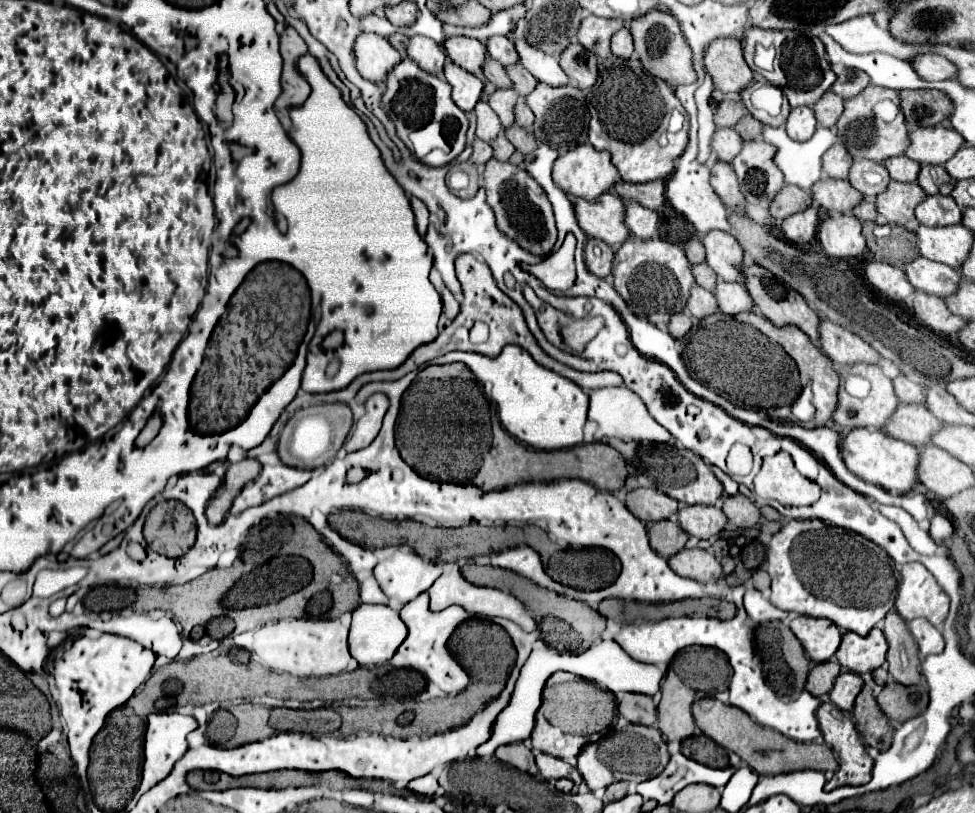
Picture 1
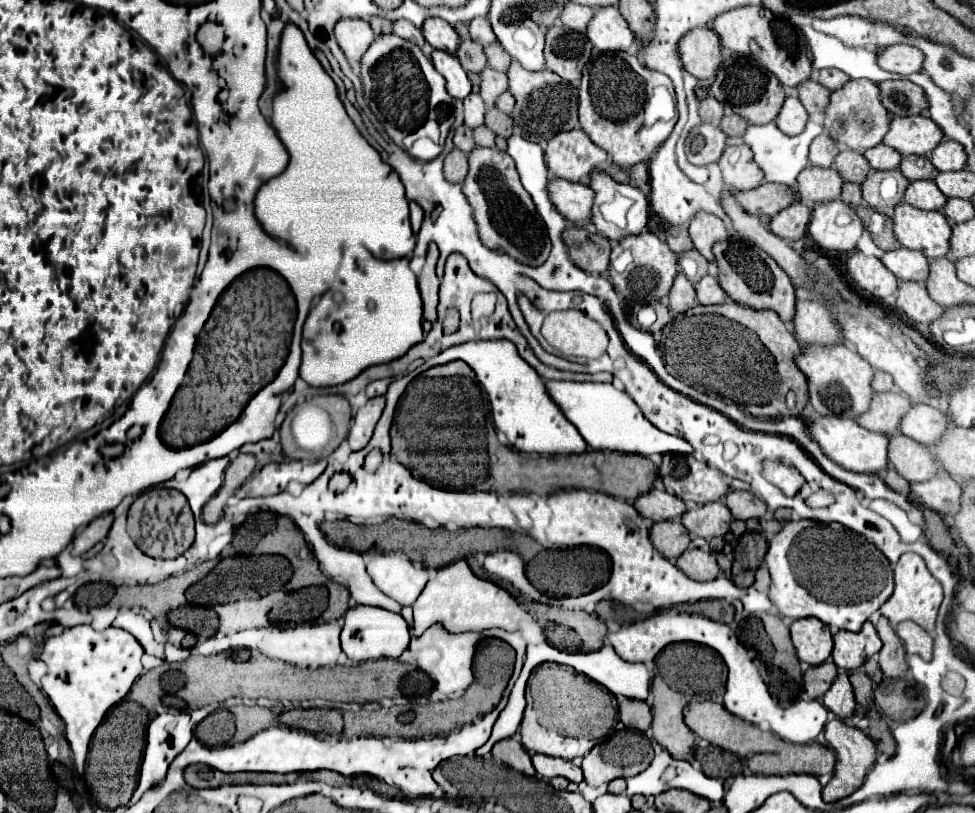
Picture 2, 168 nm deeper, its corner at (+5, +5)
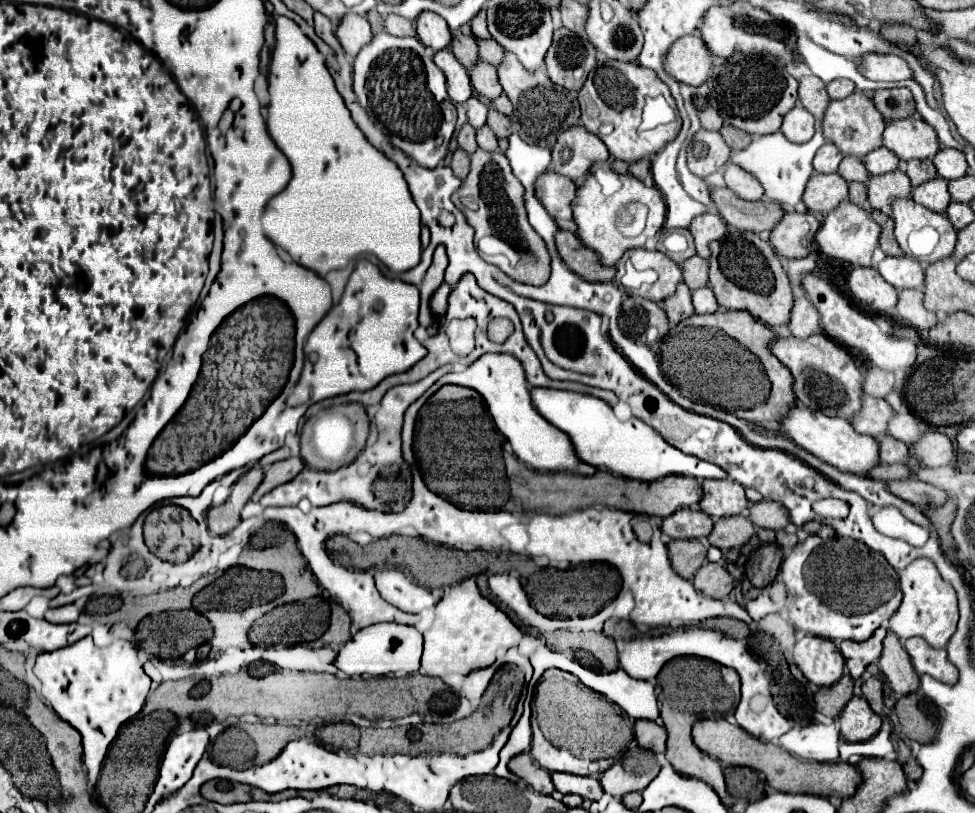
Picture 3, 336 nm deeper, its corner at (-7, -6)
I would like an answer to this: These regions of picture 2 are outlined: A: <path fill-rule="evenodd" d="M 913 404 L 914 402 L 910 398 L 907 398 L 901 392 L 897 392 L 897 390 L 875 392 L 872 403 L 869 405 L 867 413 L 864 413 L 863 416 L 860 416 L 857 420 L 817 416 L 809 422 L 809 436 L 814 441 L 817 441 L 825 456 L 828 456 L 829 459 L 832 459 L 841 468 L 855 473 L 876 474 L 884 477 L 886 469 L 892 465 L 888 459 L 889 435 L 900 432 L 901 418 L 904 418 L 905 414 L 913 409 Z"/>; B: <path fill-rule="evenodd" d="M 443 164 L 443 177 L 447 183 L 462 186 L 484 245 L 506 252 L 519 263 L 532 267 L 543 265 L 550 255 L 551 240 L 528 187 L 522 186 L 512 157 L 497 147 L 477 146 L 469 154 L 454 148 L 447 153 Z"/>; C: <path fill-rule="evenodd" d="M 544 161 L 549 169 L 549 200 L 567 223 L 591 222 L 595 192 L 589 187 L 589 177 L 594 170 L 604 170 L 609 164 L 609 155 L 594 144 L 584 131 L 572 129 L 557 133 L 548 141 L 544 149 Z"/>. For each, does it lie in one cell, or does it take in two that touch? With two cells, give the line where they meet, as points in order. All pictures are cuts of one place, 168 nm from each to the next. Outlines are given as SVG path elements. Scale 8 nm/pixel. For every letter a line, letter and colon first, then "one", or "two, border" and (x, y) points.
A: two, border (857, 420), (865, 428), (885, 433), (888, 436)
B: two, border (468, 154), (468, 170), (462, 186)
C: two, border (550, 177), (559, 177), (571, 182), (587, 183)

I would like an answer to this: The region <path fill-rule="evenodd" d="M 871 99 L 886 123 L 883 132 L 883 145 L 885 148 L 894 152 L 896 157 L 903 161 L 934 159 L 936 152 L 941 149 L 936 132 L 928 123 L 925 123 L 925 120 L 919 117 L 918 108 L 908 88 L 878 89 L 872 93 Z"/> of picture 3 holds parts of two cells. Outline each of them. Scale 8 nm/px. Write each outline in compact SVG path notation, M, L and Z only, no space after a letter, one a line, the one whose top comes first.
M908 88L878 89L872 93L871 99L884 117L885 123L918 114L918 108Z
M918 114L887 122L883 145L903 161L934 159L941 149L936 132Z

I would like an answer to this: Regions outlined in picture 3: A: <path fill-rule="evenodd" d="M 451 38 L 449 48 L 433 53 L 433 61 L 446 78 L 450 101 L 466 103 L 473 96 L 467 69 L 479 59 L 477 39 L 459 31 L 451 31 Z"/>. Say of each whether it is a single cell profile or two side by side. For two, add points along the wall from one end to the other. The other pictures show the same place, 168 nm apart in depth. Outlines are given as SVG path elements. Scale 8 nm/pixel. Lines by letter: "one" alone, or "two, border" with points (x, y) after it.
A: two, border (449, 48), (451, 53), (466, 69)

